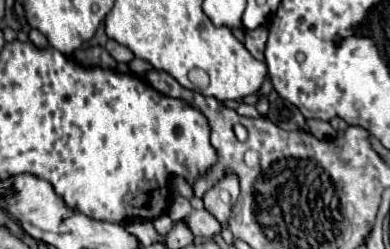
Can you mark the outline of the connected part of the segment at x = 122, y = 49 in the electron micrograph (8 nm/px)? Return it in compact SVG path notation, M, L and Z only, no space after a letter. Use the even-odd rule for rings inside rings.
M109 39L107 41L107 45L105 45L105 49L109 51L109 55L114 58L117 63L125 63L127 64L130 61L130 50L125 46L119 45L117 41L113 41L113 39Z

